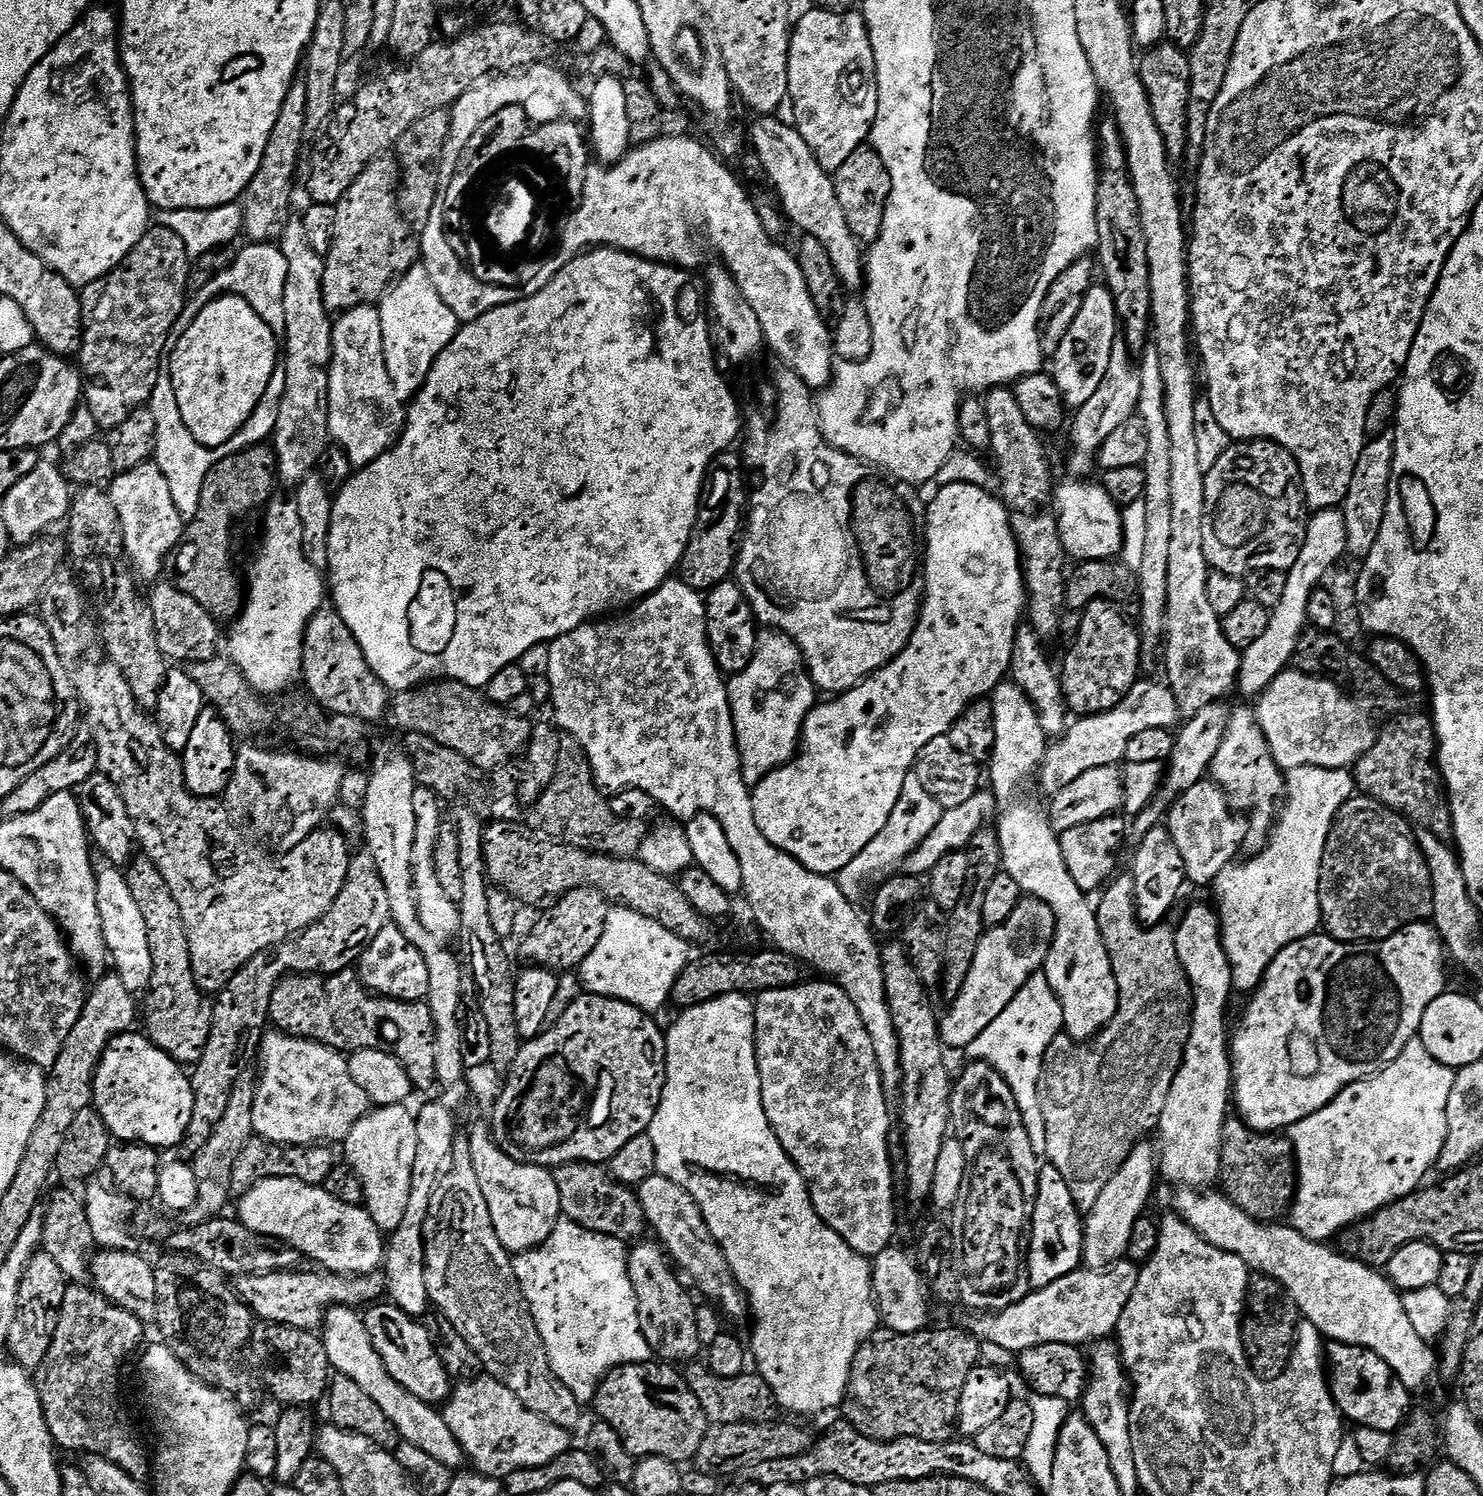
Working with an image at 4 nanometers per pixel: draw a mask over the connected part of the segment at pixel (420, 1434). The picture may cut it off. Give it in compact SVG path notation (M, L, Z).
M337 1306L328 1309L324 1313L322 1339L326 1346L329 1365L339 1375L354 1378L354 1382L358 1382L358 1386L362 1386L362 1390L366 1390L366 1394L374 1398L374 1403L386 1413L386 1418L390 1418L390 1422L398 1426L398 1434L403 1443L418 1446L418 1450L426 1450L426 1454L432 1455L447 1468L460 1470L465 1467L466 1457L462 1446L458 1438L450 1434L450 1426L446 1426L443 1415L433 1405L420 1401L414 1394L408 1393L390 1376L386 1363L382 1362L370 1334L367 1333L363 1315L355 1307Z

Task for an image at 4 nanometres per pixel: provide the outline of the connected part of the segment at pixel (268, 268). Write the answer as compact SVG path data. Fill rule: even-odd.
M249 243L247 247L237 256L236 260L212 280L202 285L200 289L191 293L189 301L185 304L178 322L174 324L173 330L167 338L165 351L171 353L175 350L178 340L184 336L192 322L203 308L214 299L222 295L235 294L243 297L258 316L268 324L269 328L278 338L285 334L286 312L285 312L285 286L286 275L289 269L286 256L282 254L279 245Z

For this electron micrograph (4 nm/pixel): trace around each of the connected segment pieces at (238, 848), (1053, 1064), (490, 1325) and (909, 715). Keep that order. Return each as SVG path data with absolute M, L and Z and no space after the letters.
M88 660L73 667L71 674L79 703L88 707L88 720L96 724L94 743L99 771L108 776L122 794L143 855L149 856L158 870L162 870L162 878L166 878L166 886L170 886L170 894L174 894L174 902L178 902L178 910L182 910L194 982L205 994L219 994L254 954L306 931L334 906L334 898L338 898L348 877L350 851L344 841L347 840L345 833L332 826L321 826L308 835L306 842L298 842L294 850L273 855L273 860L259 856L248 845L243 830L232 821L231 814L219 804L219 799L195 796L184 785L183 759L166 746L159 723L136 704L122 670L118 670L114 661Z
M1117 875L1103 889L1100 898L1100 904L1095 905L1096 921L1102 934L1102 942L1110 954L1114 978L1118 982L1118 990L1120 991L1120 1005L1110 1023L1097 1036L1093 1036L1087 1042L1073 1040L1067 1034L1056 1036L1054 1042L1048 1047L1048 1055L1044 1058L1044 1070L1040 1073L1040 1105L1042 1106L1042 1118L1046 1122L1046 1150L1048 1151L1046 1160L1051 1167L1058 1170L1058 1174L1062 1174L1062 1178L1066 1178L1066 1184L1070 1186L1070 1192L1074 1194L1074 1202L1079 1206L1081 1213L1084 1214L1091 1212L1094 1202L1098 1202L1102 1190L1106 1190L1106 1182L1110 1182L1110 1178L1114 1178L1114 1174L1120 1169L1122 1162L1126 1162L1126 1158L1130 1158L1134 1146L1148 1138L1151 1132L1153 1135L1159 1129L1162 1110L1166 1110L1166 1100L1170 1098L1170 1090L1174 1086L1174 1080L1184 1061L1184 1051L1190 1042L1192 1006L1194 1003L1192 984L1188 981L1186 970L1178 958L1176 933L1171 927L1168 929L1168 926L1145 926L1141 924L1140 918L1136 914L1136 884L1132 881L1131 875Z
M457 1139L452 1145L450 1167L439 1177L424 1223L429 1301L470 1342L487 1375L506 1385L534 1414L554 1422L554 1426L575 1430L580 1424L582 1405L552 1375L542 1334L538 1334L512 1261L502 1242L498 1242L494 1222L490 1222L486 1198L482 1198L482 1186L478 1186L478 1174L474 1174L470 1162L467 1139Z
M946 484L926 508L926 551L922 556L922 575L924 577L924 603L920 606L920 616L916 619L916 629L910 642L884 668L879 668L873 676L868 676L858 686L849 692L841 692L835 698L828 698L825 702L817 703L804 723L800 735L798 754L788 763L776 768L769 776L764 776L751 789L752 805L754 806L754 822L758 822L758 830L778 846L786 854L790 854L806 870L814 870L823 876L835 877L862 850L866 850L873 838L882 831L882 826L890 822L890 814L894 814L894 806L898 806L898 798L902 794L902 782L916 767L916 760L926 746L926 742L934 742L934 738L949 735L954 722L969 706L976 701L991 697L998 685L1005 683L1012 666L1012 655L1016 645L1016 635L1026 616L1026 589L1024 587L1024 565L1020 558L1020 547L1016 536L1012 532L1012 520L1008 516L1008 508L999 495L993 494L987 488L970 486L969 484Z

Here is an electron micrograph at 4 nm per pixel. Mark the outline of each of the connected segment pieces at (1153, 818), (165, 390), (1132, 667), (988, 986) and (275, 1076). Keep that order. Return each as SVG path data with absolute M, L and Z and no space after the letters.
M1213 702L1205 708L1195 709L1192 716L1183 721L1182 727L1175 733L1176 745L1172 751L1171 760L1166 764L1166 775L1162 781L1162 796L1148 805L1146 810L1142 810L1134 817L1134 832L1137 837L1145 836L1151 828L1157 827L1165 819L1166 813L1170 807L1169 802L1175 801L1176 797L1181 796L1190 786L1197 784L1199 780L1205 779L1209 775L1214 754L1218 754L1218 746L1222 746L1224 731L1228 729L1229 709L1220 708L1219 703Z
M278 366L273 372L266 392L260 398L260 402L249 420L226 444L210 448L202 446L194 440L192 433L182 420L170 376L168 374L161 375L148 403L156 423L154 463L162 470L162 474L166 474L166 482L170 482L170 495L174 497L174 506L178 506L178 514L185 522L194 519L198 514L198 502L202 494L204 479L218 461L222 458L228 458L230 454L240 453L246 448L251 448L255 444L263 444L275 433L279 407L282 406L282 394L285 393L285 384L285 370L282 366Z
M1095 600L1084 609L1078 620L1078 627L1074 633L1076 641L1072 649L1064 656L1064 668L1059 669L1060 685L1064 691L1064 701L1068 704L1069 713L1081 716L1097 716L1106 710L1114 710L1118 702L1130 691L1142 672L1142 637L1137 625L1132 624L1120 612L1111 600Z
M1025 895L1015 907L1014 914L1001 924L993 924L978 942L970 974L962 990L951 1001L952 1009L940 1020L940 1038L945 1049L972 1048L978 1034L990 1026L1010 1006L1010 1002L1026 986L1035 972L1041 971L1056 941L1056 916L1051 906L1035 897Z
M275 1030L265 1031L264 1040L260 1044L258 1053L259 1063L264 1063L264 1069L259 1069L258 1079L256 1082L256 1097L254 1098L254 1133L263 1140L269 1140L275 1144L285 1146L303 1146L305 1144L328 1144L336 1140L336 1142L344 1141L350 1134L350 1130L354 1130L356 1123L361 1120L370 1110L370 1101L366 1090L362 1090L362 1086L358 1086L358 1082L354 1082L354 1078L350 1078L350 1070L348 1069L348 1061L345 1053L335 1052L334 1049L328 1048L325 1044L319 1044L313 1040L303 1040L297 1036L288 1036L285 1032Z

